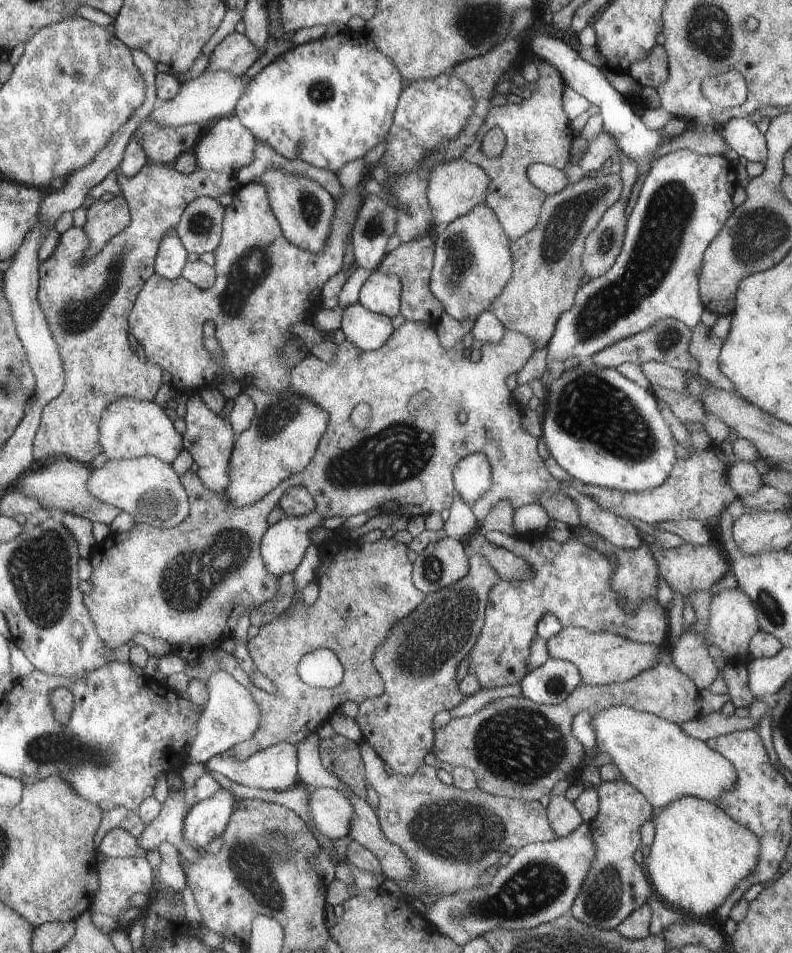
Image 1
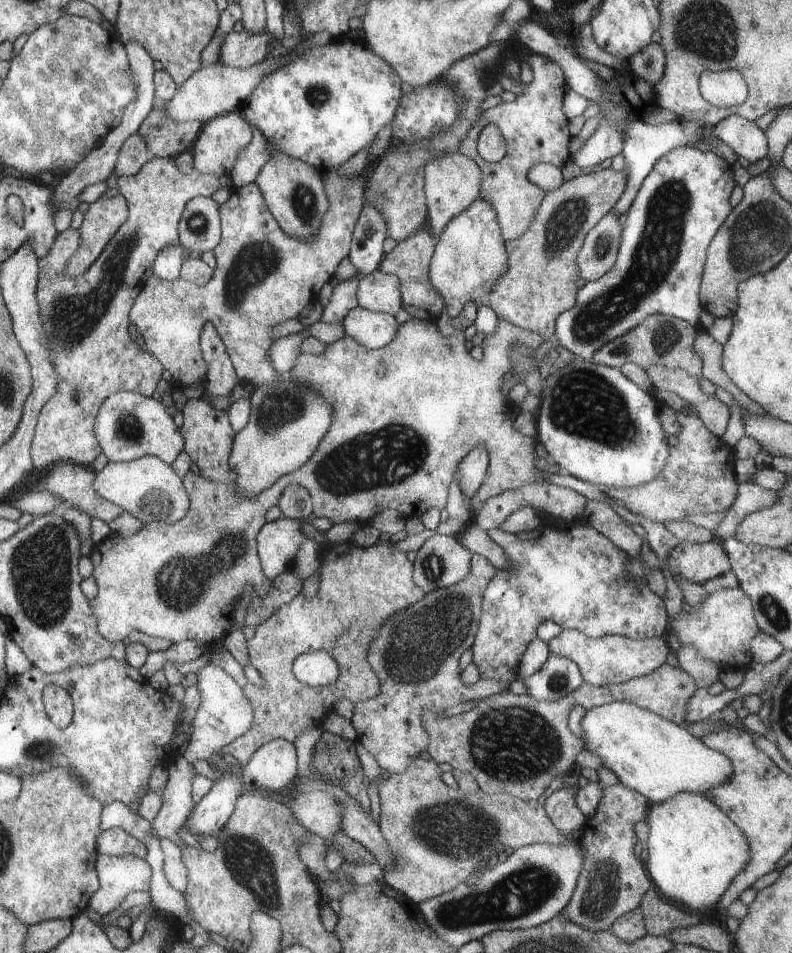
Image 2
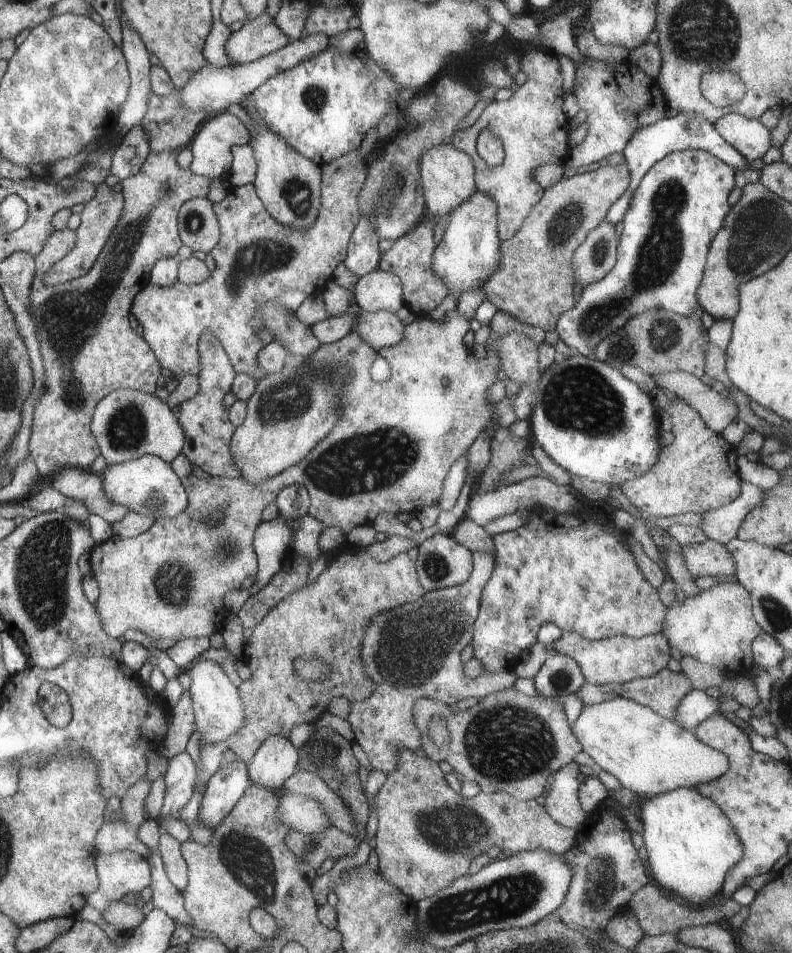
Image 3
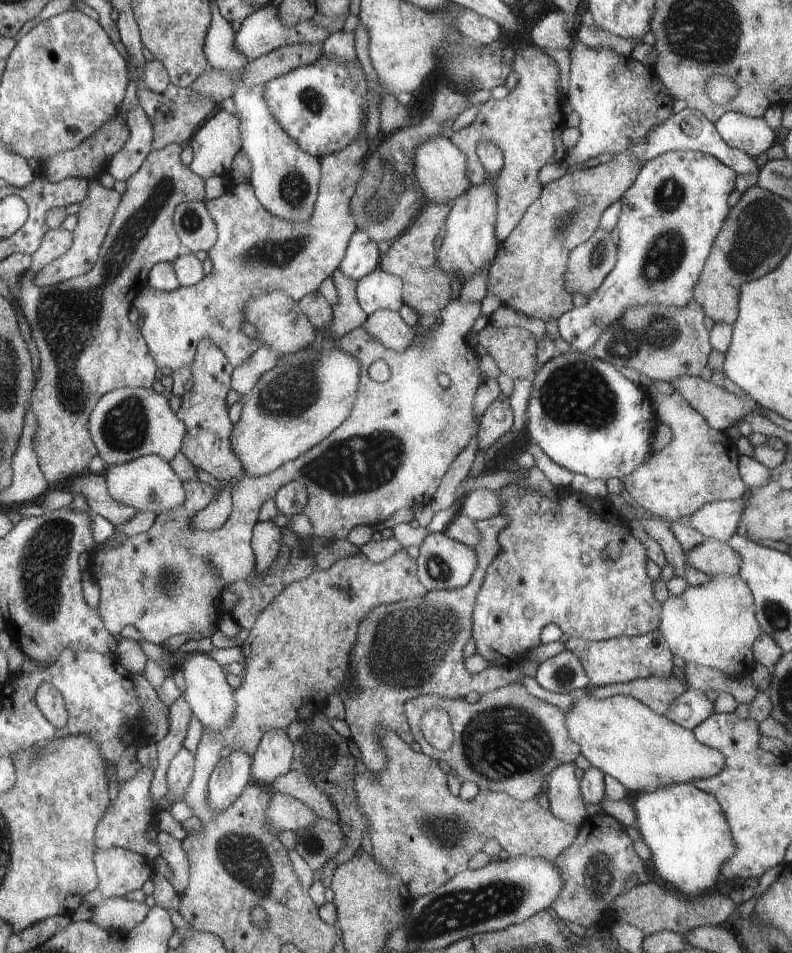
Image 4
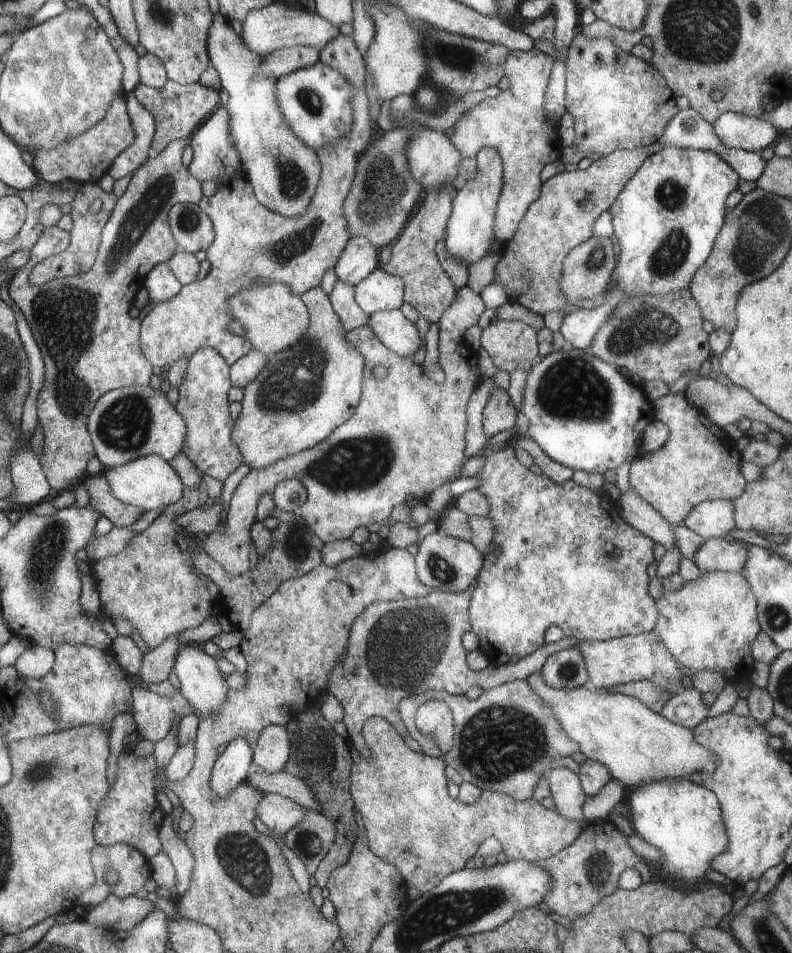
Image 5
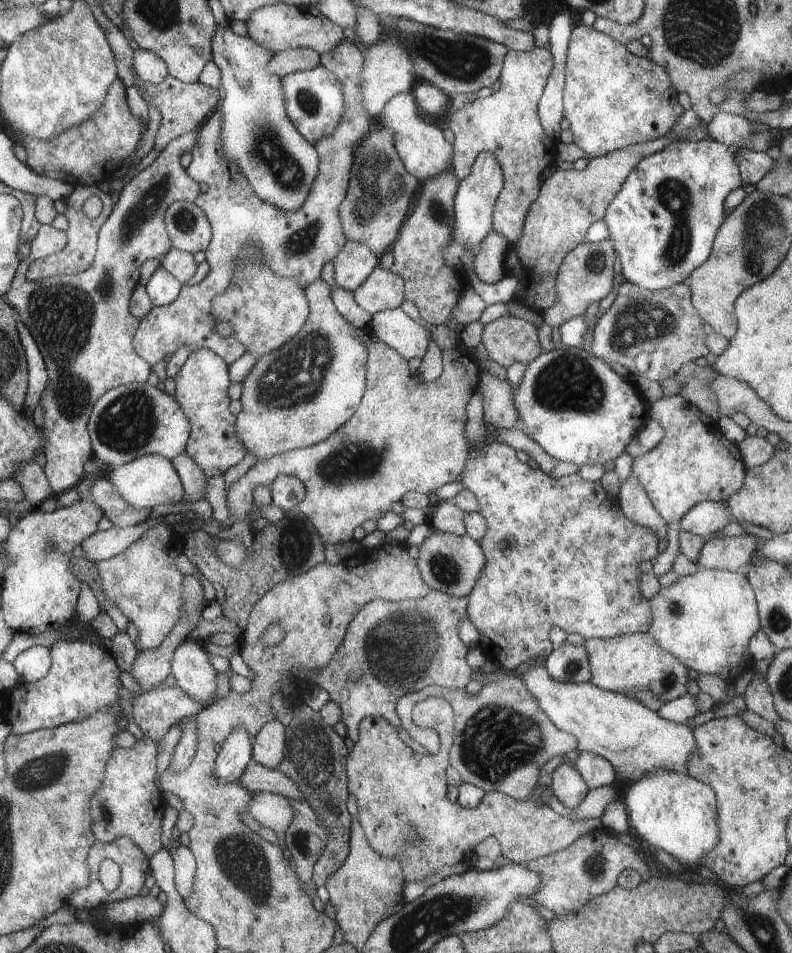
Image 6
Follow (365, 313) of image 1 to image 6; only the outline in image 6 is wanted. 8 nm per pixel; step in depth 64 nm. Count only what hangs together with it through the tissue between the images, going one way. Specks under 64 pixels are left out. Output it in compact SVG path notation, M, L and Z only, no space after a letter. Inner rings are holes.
M399 308L375 314L369 322L369 332L399 352L405 360L423 358L431 346L429 332Z

